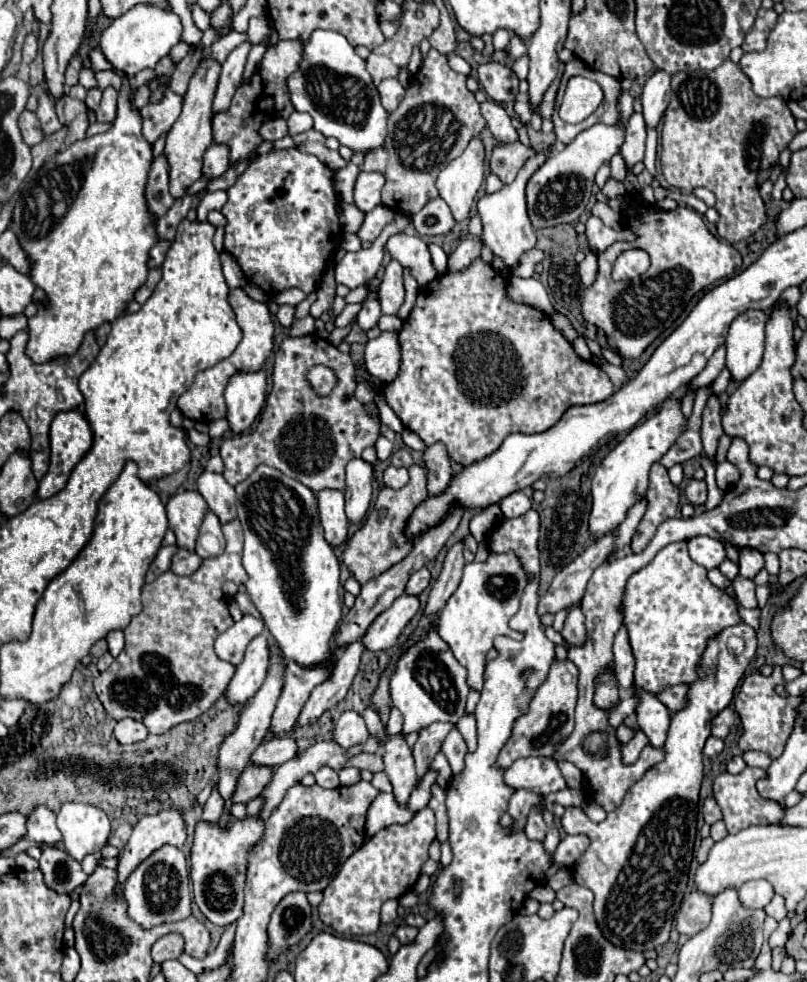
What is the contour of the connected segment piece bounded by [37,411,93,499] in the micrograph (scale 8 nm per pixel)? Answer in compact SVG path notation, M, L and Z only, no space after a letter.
M63 411L63 413L59 413L53 419L53 423L51 423L51 463L49 463L49 471L39 481L37 497L39 499L47 499L47 497L53 497L55 493L59 493L65 487L73 467L91 449L91 445L93 445L93 435L91 435L87 419L81 413L77 413L77 411Z

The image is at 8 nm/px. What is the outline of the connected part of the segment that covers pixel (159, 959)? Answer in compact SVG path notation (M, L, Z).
M177 933L167 934L153 945L151 957L155 963L163 963L169 959L178 959L184 951L184 940Z

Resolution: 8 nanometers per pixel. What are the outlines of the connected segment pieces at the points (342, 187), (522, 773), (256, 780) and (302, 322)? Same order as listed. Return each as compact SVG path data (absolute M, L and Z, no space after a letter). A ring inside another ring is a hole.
M347 161L347 165L343 169L333 171L335 191L339 193L339 197L345 203L353 203L353 187L355 187L357 175L359 175L359 167L355 163L351 163L351 161Z
M527 757L515 761L505 771L505 783L515 789L531 789L543 795L567 787L557 763L547 757Z
M247 765L245 771L239 775L235 791L231 795L233 803L249 803L251 799L259 797L267 783L273 777L271 767L257 767L257 765Z
M307 315L305 319L299 319L299 321L295 321L293 325L291 325L291 329L289 329L289 335L291 337L305 337L305 335L311 335L313 333L313 317L311 315Z

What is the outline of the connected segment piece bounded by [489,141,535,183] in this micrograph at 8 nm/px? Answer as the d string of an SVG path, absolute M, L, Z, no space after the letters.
M509 143L495 147L491 155L491 173L495 173L503 183L511 183L517 175L517 171L523 167L523 163L533 157L535 151L531 147L525 147L523 143Z

